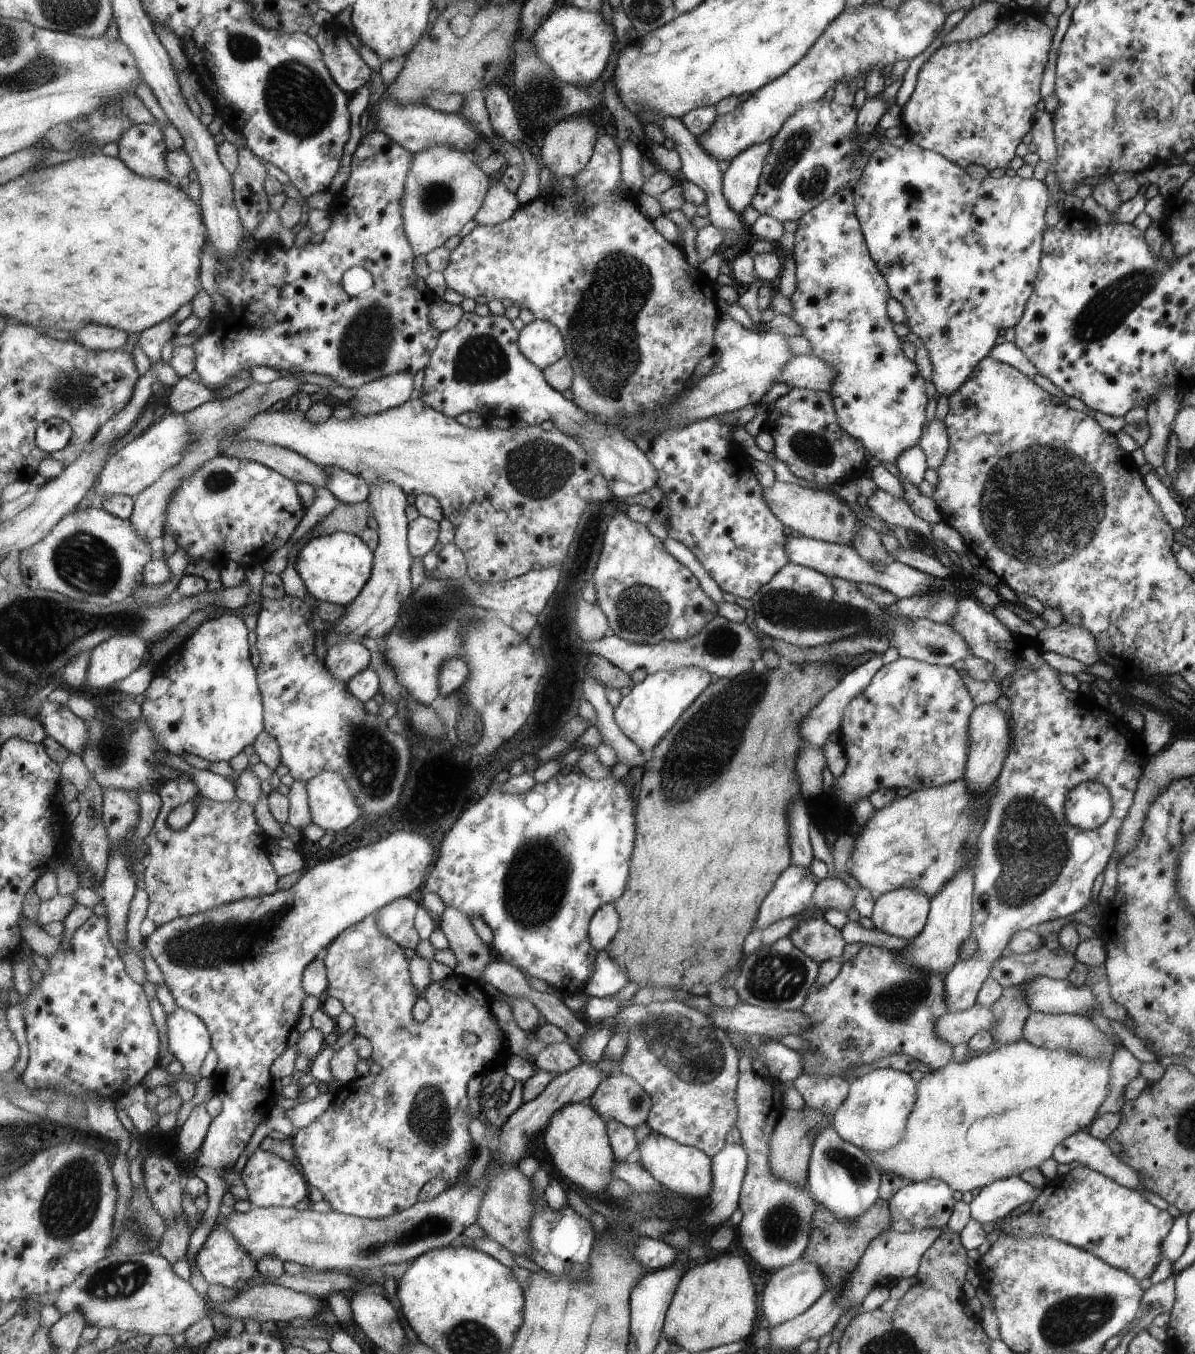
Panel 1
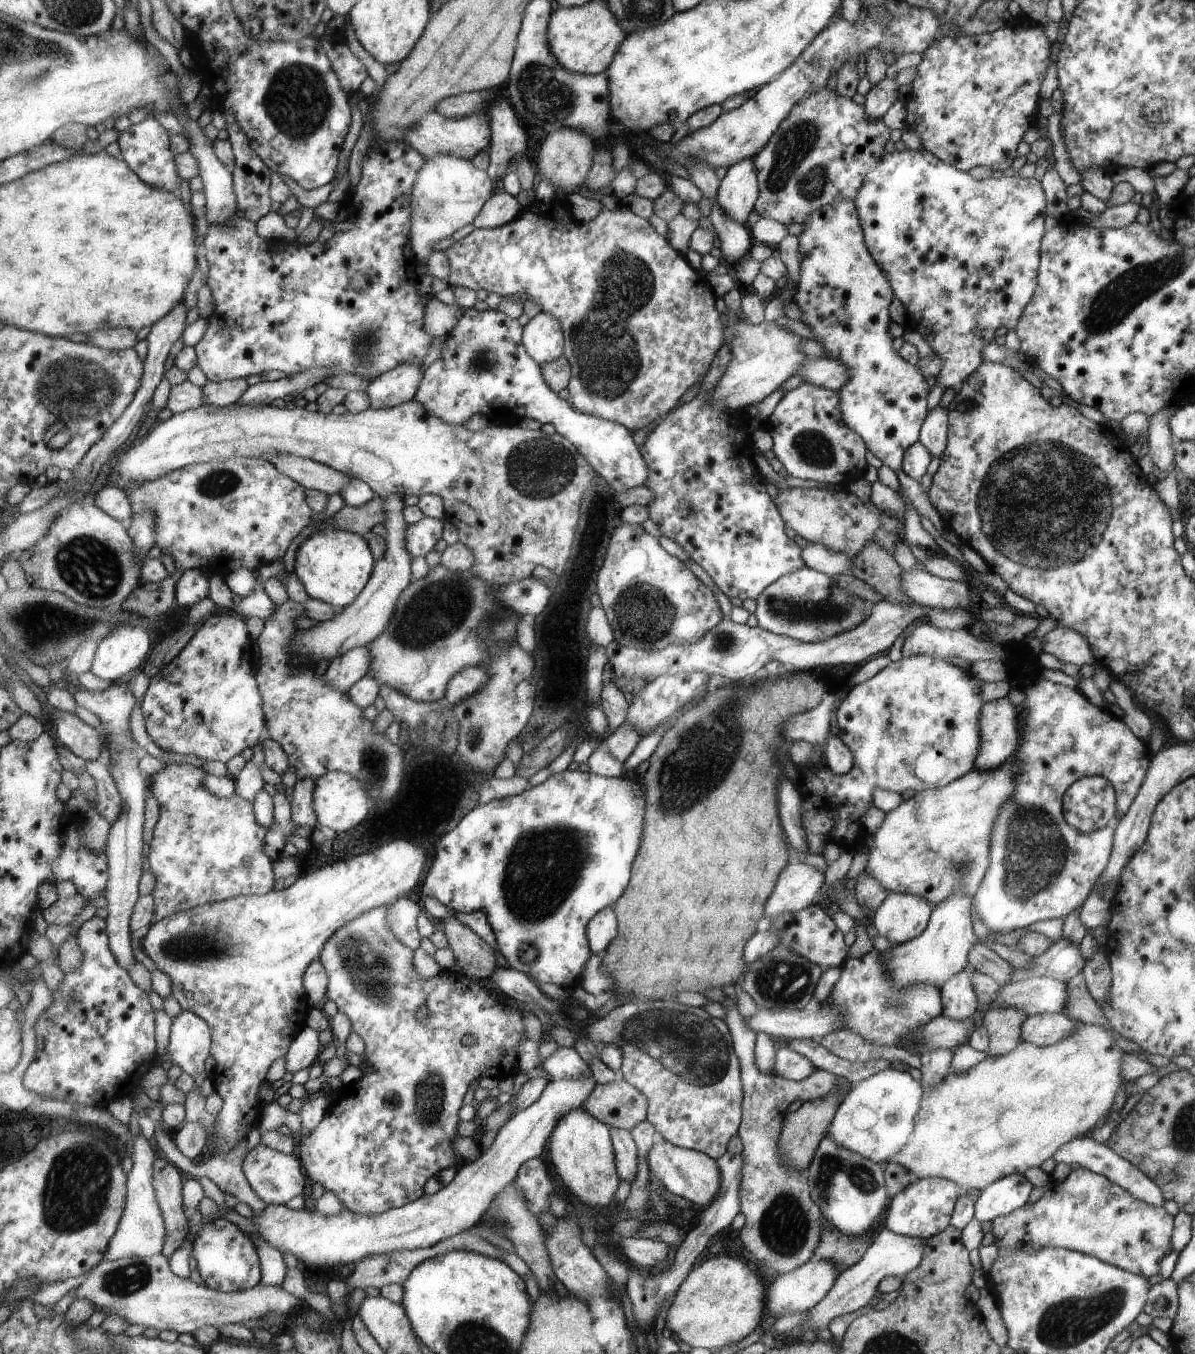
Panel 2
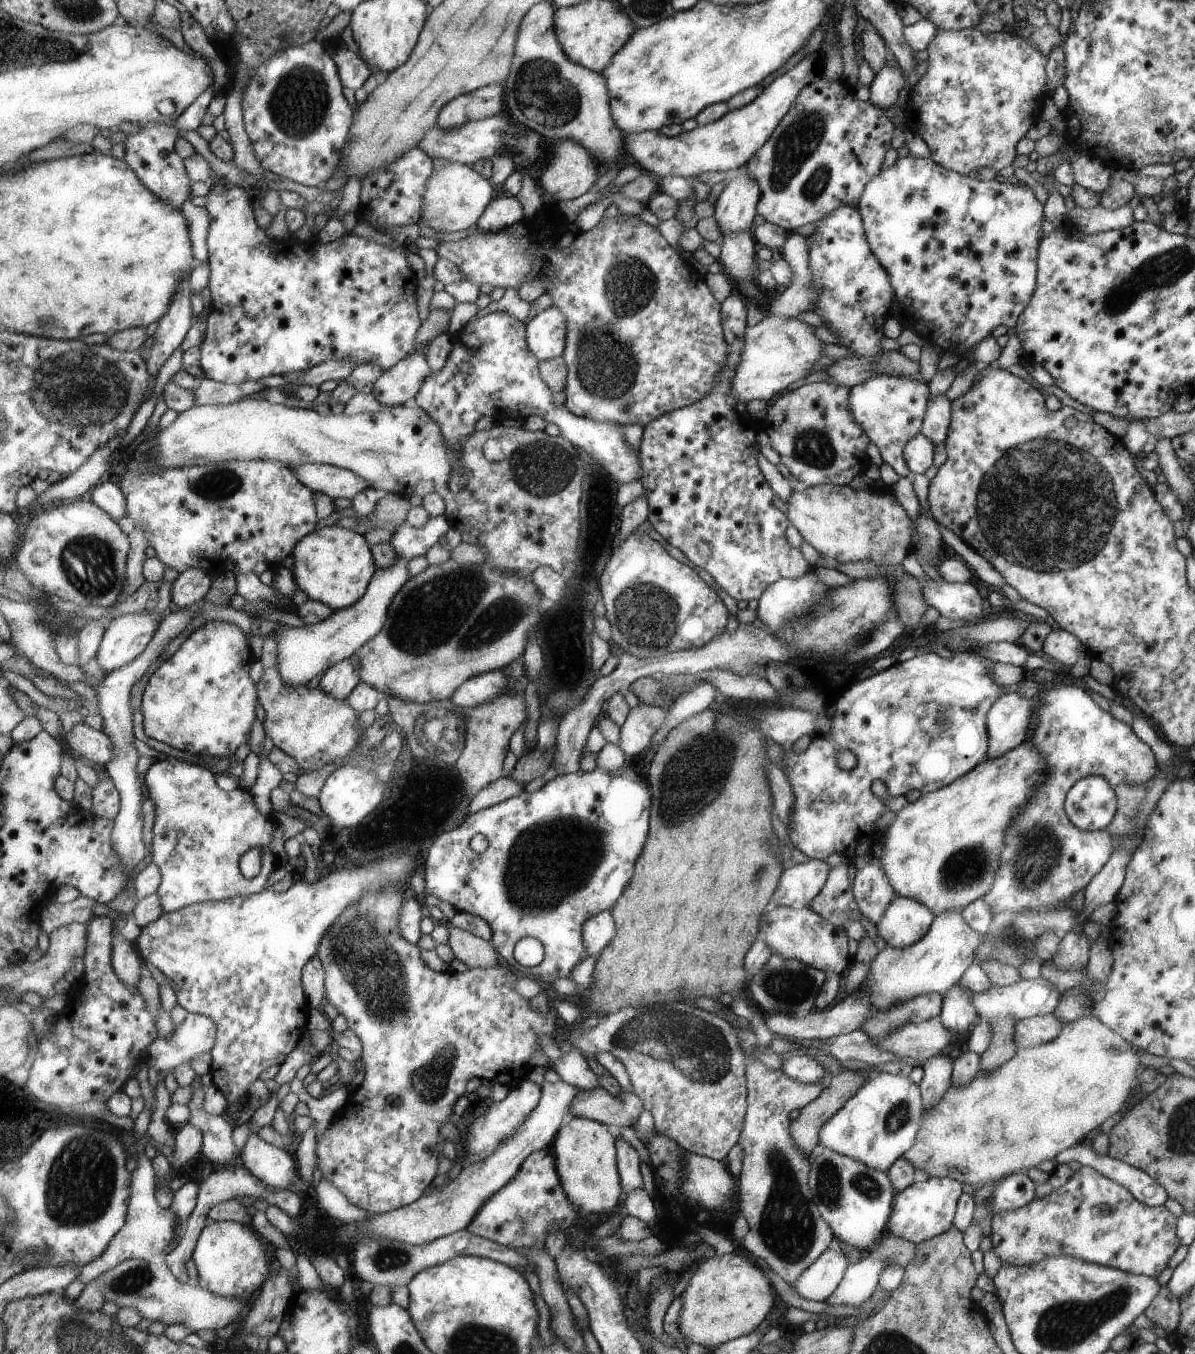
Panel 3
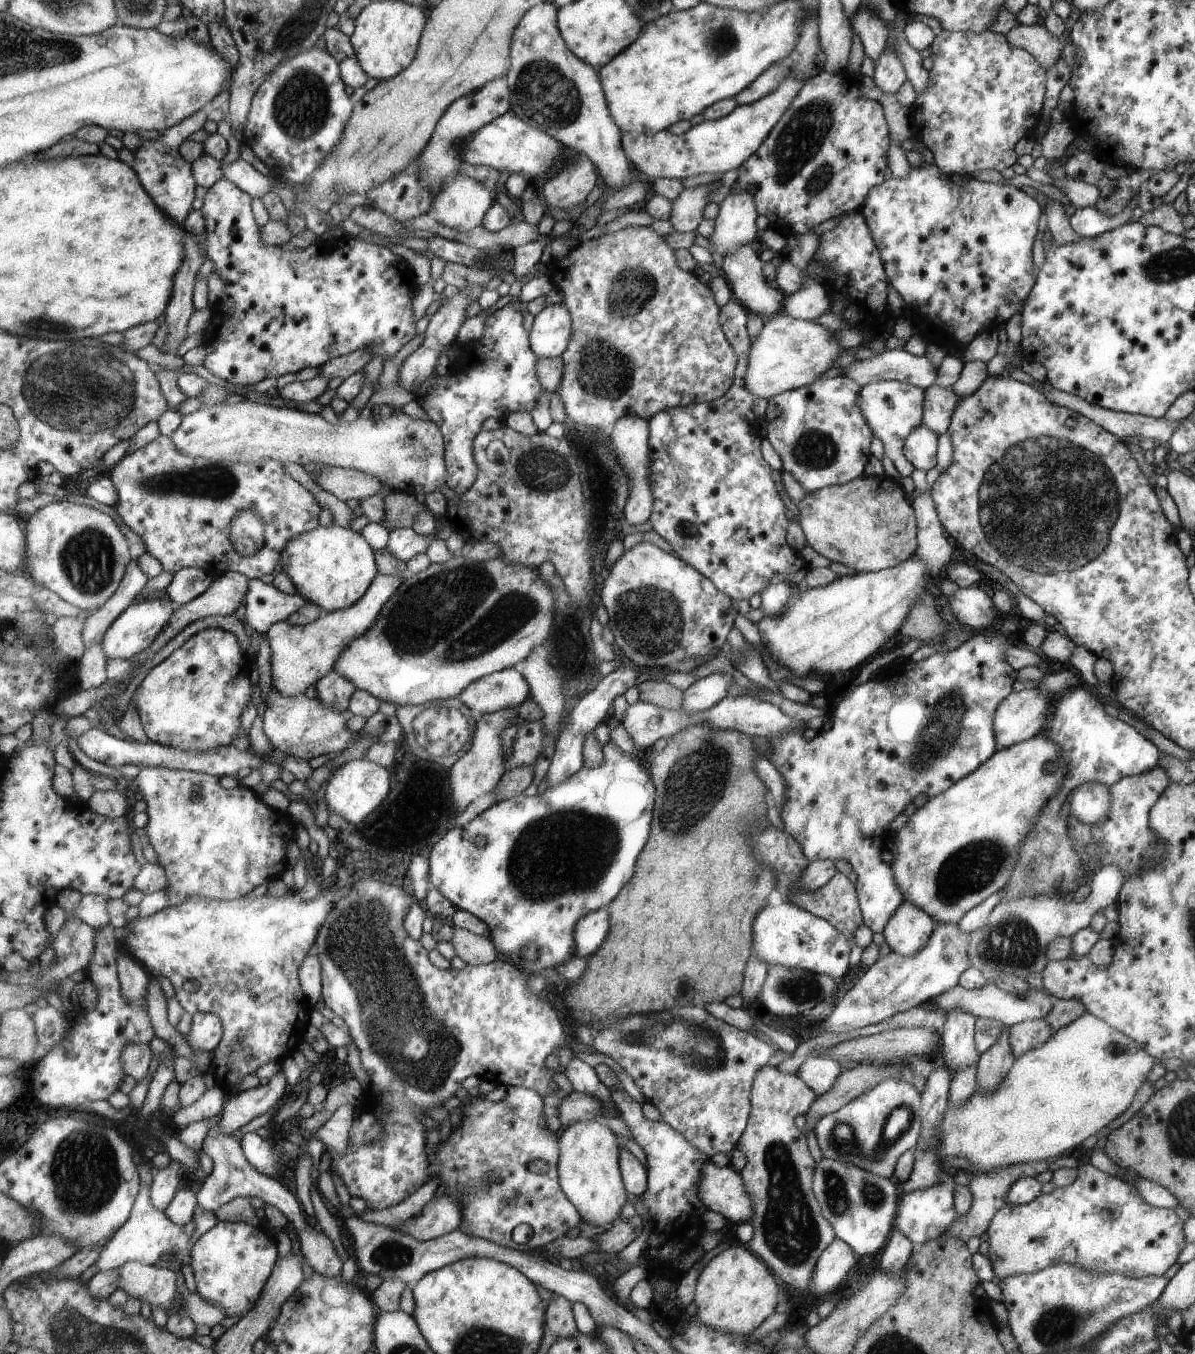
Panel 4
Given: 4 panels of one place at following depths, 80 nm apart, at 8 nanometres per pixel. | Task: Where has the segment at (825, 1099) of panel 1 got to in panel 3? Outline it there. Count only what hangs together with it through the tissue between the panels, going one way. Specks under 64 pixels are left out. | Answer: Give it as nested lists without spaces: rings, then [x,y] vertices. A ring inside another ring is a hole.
[[[738,1029],[738,1039],[741,1040],[742,1051],[746,1054],[746,1084],[747,1084],[747,1101],[748,1108],[747,1114],[744,1116],[744,1126],[741,1129],[740,1136],[738,1139],[738,1145],[742,1148],[742,1163],[740,1166],[740,1173],[738,1174],[738,1185],[737,1185],[737,1208],[739,1208],[736,1214],[743,1216],[748,1224],[748,1232],[745,1234],[745,1237],[742,1239],[742,1245],[745,1248],[745,1251],[749,1252],[750,1255],[754,1257],[762,1258],[768,1268],[772,1270],[779,1278],[782,1278],[785,1282],[792,1283],[795,1279],[797,1279],[800,1274],[809,1266],[809,1264],[813,1263],[825,1250],[827,1250],[828,1246],[834,1244],[835,1236],[832,1233],[831,1226],[823,1219],[823,1217],[819,1213],[819,1206],[814,1201],[813,1194],[811,1189],[808,1187],[808,1172],[809,1170],[809,1160],[803,1156],[803,1153],[796,1148],[794,1145],[794,1140],[790,1137],[790,1126],[789,1120],[787,1120],[787,1116],[791,1114],[791,1110],[801,1110],[801,1108],[805,1107],[807,1104],[811,1103],[813,1099],[816,1098],[817,1095],[820,1094],[823,1087],[826,1087],[829,1083],[833,1075],[827,1074],[825,1075],[819,1082],[816,1083],[801,1083],[800,1081],[793,1080],[793,1077],[788,1077],[785,1072],[781,1069],[770,1069],[767,1068],[759,1059],[752,1056],[752,1050],[756,1044],[755,1035],[748,1030]]]

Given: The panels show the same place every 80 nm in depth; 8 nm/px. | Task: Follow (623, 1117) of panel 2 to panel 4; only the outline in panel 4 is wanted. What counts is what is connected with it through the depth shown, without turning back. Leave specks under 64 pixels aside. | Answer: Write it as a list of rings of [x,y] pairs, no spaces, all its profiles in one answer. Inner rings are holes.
[[[575,1090],[569,1093],[560,1104],[563,1128],[577,1121],[595,1120],[597,1116],[619,1117],[620,1114],[619,1107],[611,1107],[594,1096]]]

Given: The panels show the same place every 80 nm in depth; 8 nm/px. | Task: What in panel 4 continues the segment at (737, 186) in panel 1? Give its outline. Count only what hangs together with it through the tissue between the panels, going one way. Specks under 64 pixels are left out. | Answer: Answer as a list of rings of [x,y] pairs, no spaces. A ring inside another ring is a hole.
[[[748,185],[737,193],[728,192],[719,206],[716,229],[709,242],[714,248],[713,262],[721,270],[725,257],[741,247],[755,247],[759,231],[755,227],[757,211],[752,199],[754,187]]]

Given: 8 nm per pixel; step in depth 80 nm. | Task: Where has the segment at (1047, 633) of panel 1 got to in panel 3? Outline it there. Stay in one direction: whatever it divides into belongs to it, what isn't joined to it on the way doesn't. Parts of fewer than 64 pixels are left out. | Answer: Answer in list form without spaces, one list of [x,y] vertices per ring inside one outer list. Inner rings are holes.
[[[1053,627],[1045,636],[1042,651],[1067,667],[1082,662],[1082,658],[1089,655],[1076,636],[1056,627]]]

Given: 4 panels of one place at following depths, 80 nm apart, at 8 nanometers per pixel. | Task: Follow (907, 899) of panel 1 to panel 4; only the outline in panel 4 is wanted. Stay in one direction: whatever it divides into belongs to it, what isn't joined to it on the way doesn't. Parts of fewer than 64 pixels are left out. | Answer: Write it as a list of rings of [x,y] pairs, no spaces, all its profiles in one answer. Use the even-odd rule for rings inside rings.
[[[903,902],[881,933],[891,950],[908,957],[916,955],[925,946],[936,925],[923,909]]]

